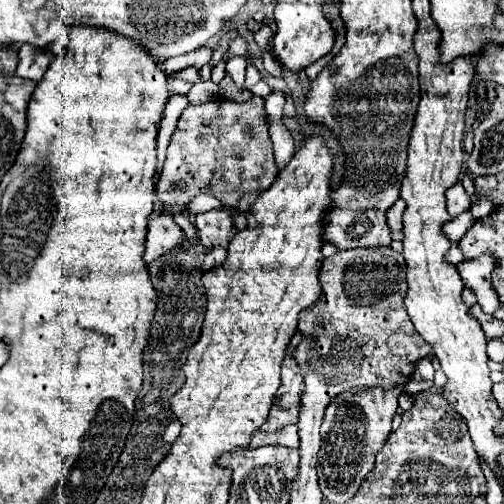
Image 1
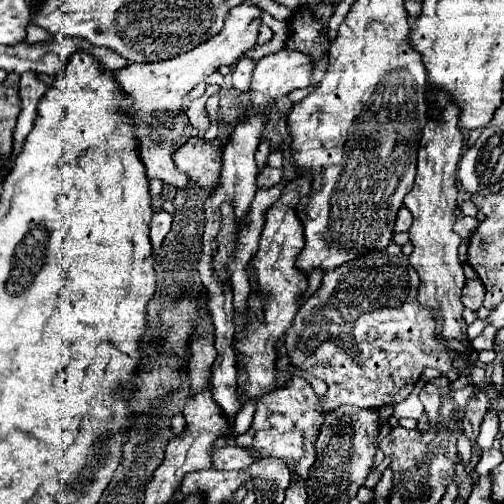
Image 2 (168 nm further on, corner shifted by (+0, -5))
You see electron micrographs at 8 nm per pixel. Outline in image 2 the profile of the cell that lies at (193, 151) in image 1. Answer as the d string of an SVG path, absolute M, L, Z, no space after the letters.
M191 137L183 147L179 147L179 151L175 151L173 161L179 171L187 173L201 187L211 187L219 181L221 171L219 141L207 143L199 137Z

